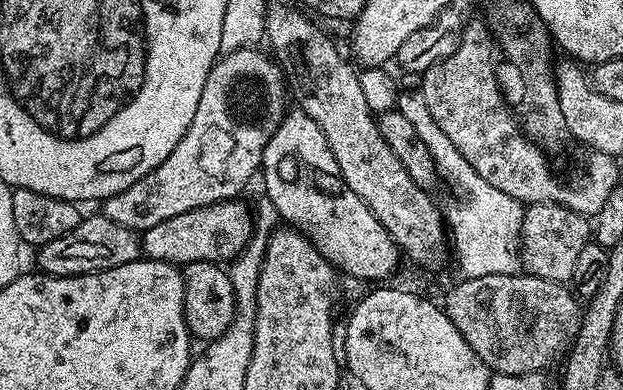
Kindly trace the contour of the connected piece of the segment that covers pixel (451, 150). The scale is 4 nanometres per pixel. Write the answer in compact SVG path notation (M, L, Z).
M404 91L398 94L395 109L407 117L407 122L419 133L423 145L427 145L429 156L437 166L438 176L453 186L458 199L443 211L447 224L447 235L451 240L451 255L457 258L457 267L464 278L487 277L488 275L516 275L522 266L519 254L521 226L525 220L525 207L518 199L507 197L507 193L495 189L495 185L487 185L471 165L467 165L467 157L451 145L447 133L439 129L435 117L431 117L431 109L427 109L427 101L423 101L420 91Z

